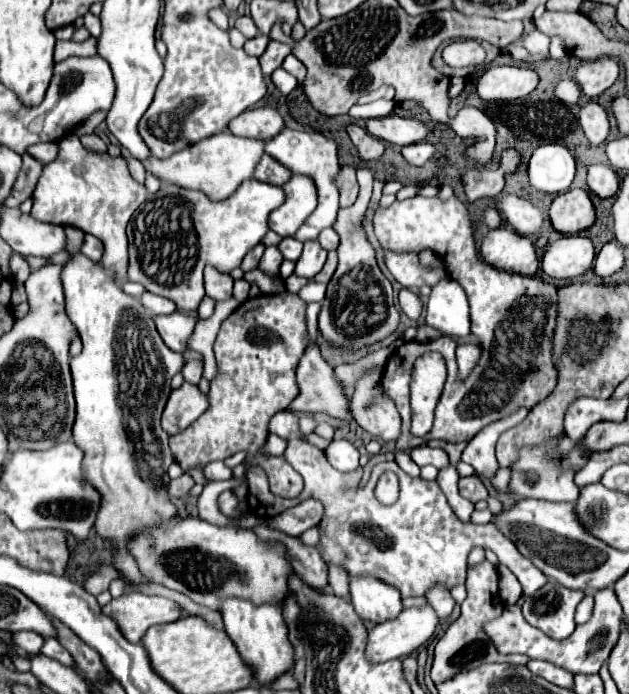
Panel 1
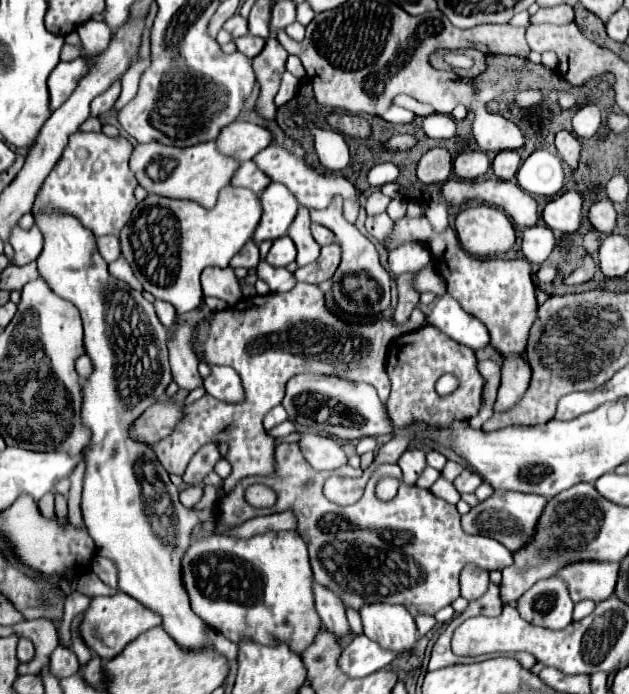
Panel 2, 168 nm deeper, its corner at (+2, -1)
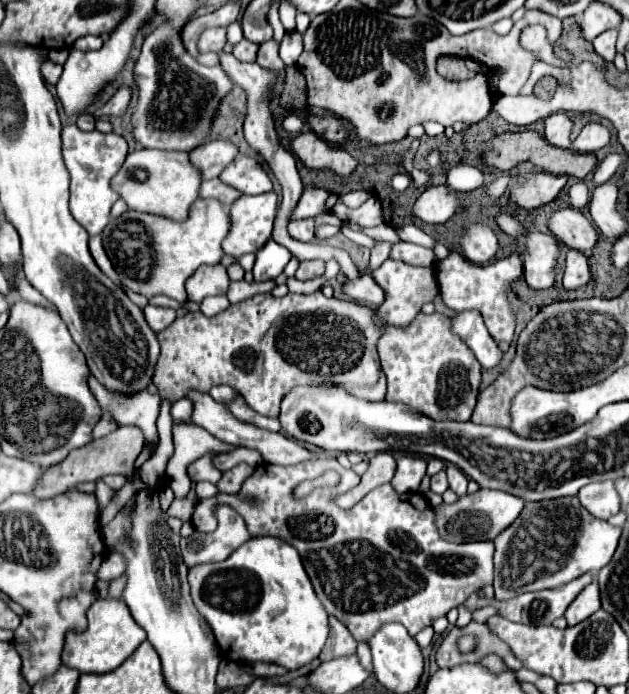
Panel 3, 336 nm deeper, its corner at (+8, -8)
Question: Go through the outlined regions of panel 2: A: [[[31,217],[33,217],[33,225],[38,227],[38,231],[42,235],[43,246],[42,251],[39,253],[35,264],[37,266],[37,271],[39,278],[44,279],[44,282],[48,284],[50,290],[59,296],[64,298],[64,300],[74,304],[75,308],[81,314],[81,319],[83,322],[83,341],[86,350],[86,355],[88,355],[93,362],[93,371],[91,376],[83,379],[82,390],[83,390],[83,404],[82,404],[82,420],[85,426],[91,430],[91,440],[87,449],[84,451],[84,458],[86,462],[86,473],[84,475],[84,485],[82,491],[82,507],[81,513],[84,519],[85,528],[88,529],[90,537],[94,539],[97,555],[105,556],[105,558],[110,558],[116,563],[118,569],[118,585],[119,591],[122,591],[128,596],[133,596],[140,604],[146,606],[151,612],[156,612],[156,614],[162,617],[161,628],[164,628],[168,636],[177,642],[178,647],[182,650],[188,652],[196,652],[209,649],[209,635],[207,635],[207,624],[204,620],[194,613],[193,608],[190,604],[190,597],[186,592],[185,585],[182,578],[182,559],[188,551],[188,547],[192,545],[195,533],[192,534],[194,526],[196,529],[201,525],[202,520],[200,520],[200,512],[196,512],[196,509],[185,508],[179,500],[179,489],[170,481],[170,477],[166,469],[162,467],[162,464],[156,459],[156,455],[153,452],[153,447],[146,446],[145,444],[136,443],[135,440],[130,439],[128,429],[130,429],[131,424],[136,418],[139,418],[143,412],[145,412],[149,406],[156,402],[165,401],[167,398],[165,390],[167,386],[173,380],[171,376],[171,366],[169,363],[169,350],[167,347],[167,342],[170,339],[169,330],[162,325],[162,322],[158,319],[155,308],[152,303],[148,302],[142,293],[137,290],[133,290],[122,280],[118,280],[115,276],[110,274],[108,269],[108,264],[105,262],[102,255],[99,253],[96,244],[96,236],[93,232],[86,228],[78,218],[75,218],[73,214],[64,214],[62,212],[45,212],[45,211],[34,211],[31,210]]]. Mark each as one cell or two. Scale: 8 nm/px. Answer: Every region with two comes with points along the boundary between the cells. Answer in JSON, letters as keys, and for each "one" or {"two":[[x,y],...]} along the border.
{"A":"one"}

